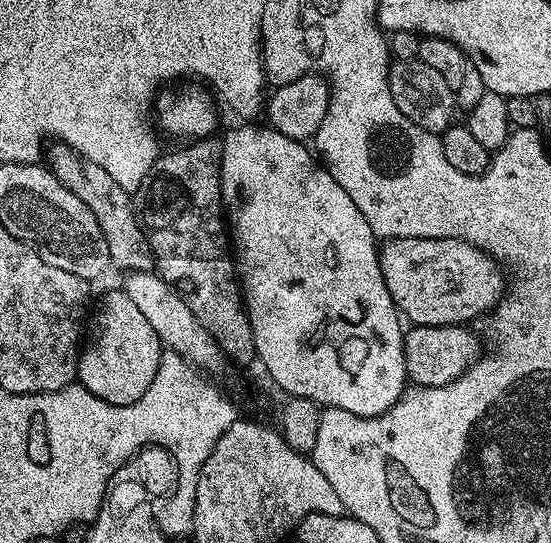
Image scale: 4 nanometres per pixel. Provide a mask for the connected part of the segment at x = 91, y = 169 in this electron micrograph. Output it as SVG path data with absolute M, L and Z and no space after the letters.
M63 143L47 146L46 165L67 189L74 191L74 195L78 195L78 199L90 207L94 219L98 219L98 227L102 227L102 235L106 235L106 247L110 247L112 265L128 273L149 272L154 265L152 252L144 237L144 230L136 220L136 210L132 207L130 194L118 187L118 182L103 167L98 167L98 163L90 163L90 159L80 156Z

